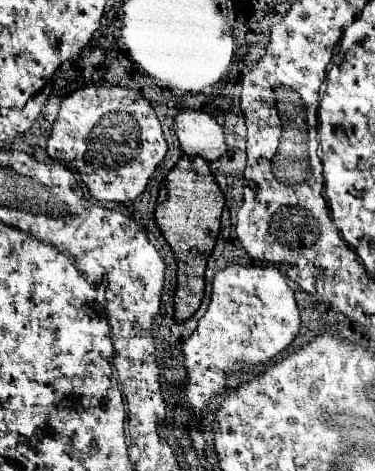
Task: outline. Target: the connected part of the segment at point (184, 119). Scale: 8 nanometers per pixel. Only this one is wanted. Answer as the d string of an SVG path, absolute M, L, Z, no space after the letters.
M181 111L175 117L175 133L183 153L215 161L227 153L223 127L203 111Z

